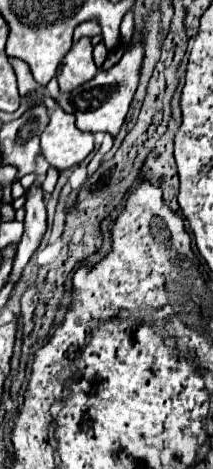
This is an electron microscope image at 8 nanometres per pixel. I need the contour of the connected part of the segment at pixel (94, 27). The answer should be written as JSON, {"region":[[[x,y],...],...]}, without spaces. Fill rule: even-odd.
{"region":[[[84,21],[74,29],[74,43],[80,37],[94,37],[94,35],[100,35],[100,25],[94,23],[94,21]]]}

